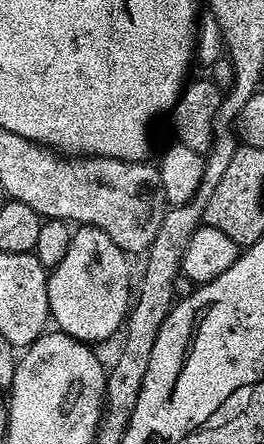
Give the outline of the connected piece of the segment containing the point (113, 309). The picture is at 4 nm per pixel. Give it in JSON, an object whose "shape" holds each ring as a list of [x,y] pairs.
{"shape":[[[78,226],[73,229],[69,248],[64,254],[63,261],[49,273],[46,285],[48,286],[48,302],[50,314],[57,331],[66,332],[72,338],[95,342],[106,340],[114,331],[123,327],[132,303],[132,280],[130,284],[130,268],[126,265],[127,253],[108,238],[108,234],[99,228]]]}

